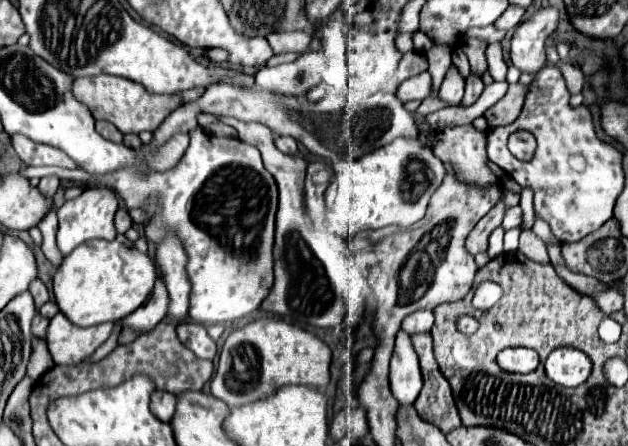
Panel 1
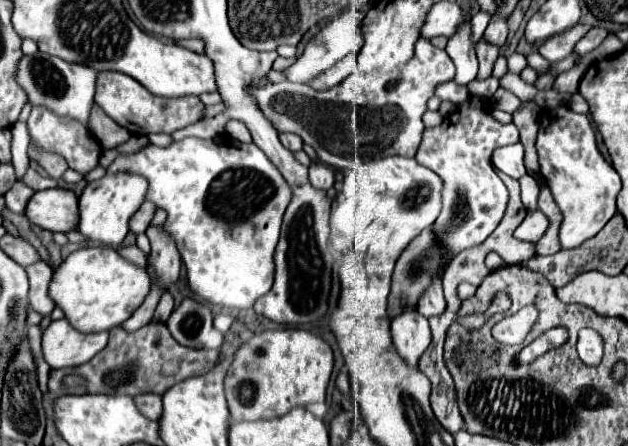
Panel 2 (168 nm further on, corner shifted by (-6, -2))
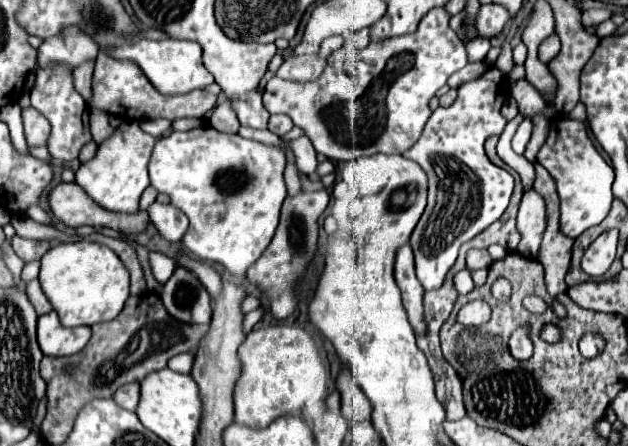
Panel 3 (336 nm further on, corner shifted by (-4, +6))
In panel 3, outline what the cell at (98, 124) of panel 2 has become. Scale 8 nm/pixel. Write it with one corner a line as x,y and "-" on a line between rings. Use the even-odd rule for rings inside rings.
85,61
79,67
73,69
73,79
75,79
75,89
89,101
91,97
91,73
93,73
93,61

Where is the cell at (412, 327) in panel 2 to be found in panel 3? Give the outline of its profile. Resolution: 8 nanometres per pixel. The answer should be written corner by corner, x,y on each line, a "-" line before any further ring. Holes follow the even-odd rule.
403,245
397,249
395,257
395,281
403,295
403,307
407,311
407,317
411,321
411,327
417,331
417,335
425,333
425,321
423,321
423,287
419,279
415,277
415,263
413,263
413,251
411,245

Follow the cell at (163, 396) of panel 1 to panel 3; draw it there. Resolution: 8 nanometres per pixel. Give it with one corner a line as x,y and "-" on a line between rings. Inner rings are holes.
129,383
129,385
119,387
113,393
113,401
117,405
121,405
123,409
127,409
127,411
135,411
135,407
139,403
139,385
137,383

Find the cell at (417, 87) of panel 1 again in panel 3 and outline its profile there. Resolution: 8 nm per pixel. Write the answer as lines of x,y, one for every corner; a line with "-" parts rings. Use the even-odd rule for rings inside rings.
493,65
481,77
463,83
457,91
459,95
455,103
445,109
435,109
419,141
403,153
403,157
417,161
429,179
429,203
409,239
413,253
415,253
417,279
427,291
437,289
437,285
443,283
443,277
447,275
447,271
453,267
457,259
459,247
465,241
479,235
483,229
487,229
491,223
495,223
503,215
503,211
509,205
509,197
513,193
513,177
505,169
493,165
487,159
485,149
483,149
485,139
491,135
501,135
507,125
505,117
501,115
501,107
509,97
509,77

